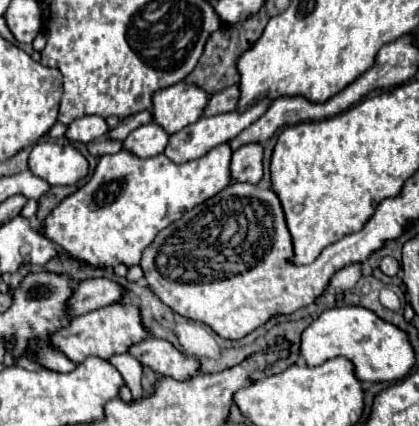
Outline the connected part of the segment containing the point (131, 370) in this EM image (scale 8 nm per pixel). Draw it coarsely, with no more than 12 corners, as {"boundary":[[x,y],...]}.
{"boundary":[[119,354],[109,362],[131,382],[131,394],[139,402],[143,364],[131,354]]}

